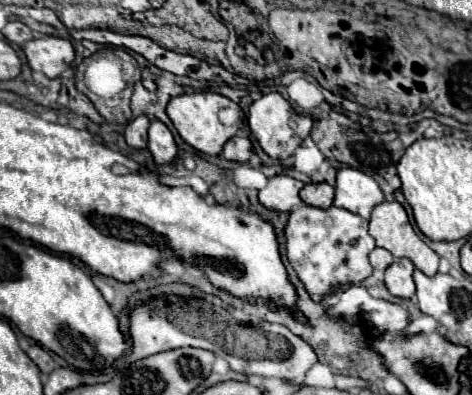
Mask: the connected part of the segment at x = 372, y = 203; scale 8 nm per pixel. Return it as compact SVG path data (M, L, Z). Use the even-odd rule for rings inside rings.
M341 168L337 172L337 186L335 186L335 200L333 206L345 208L365 220L369 220L371 210L381 204L383 192L379 184L361 170L355 168Z

